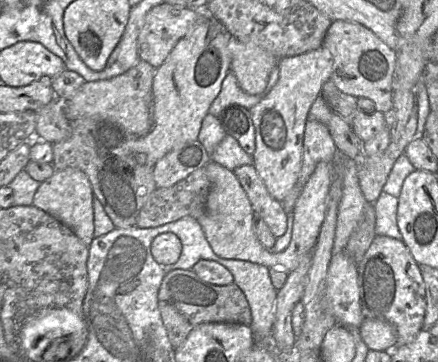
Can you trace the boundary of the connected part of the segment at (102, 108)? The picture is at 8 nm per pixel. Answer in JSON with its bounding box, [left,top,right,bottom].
[63,61,156,137]

